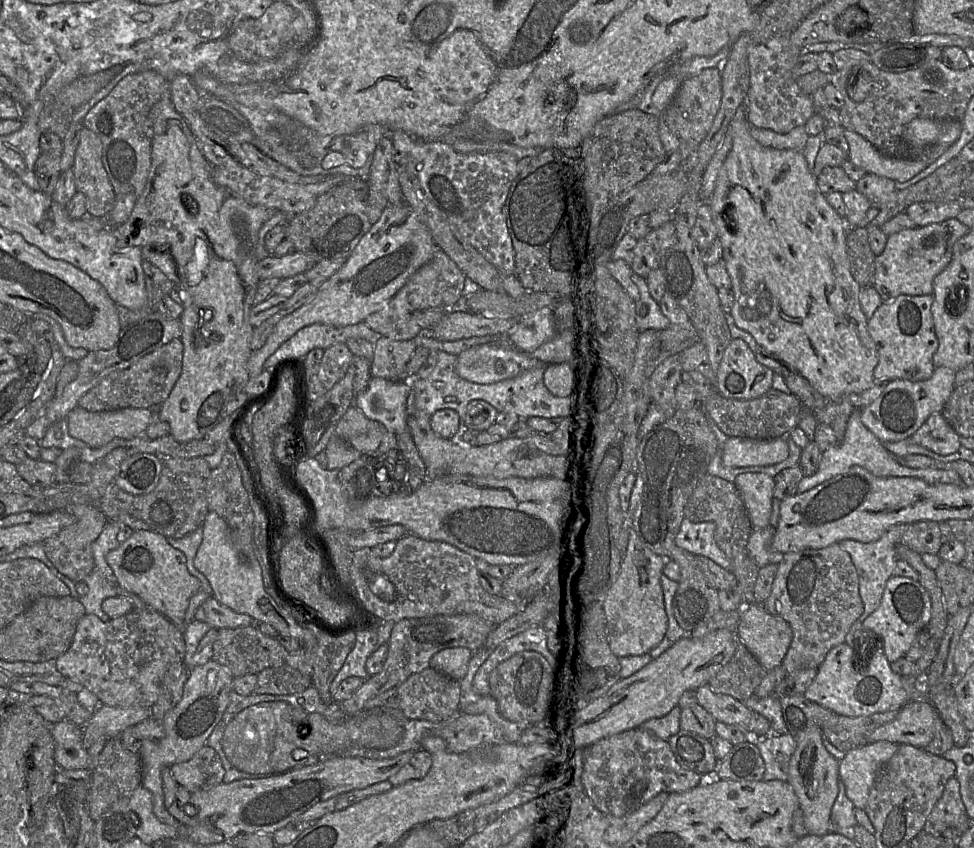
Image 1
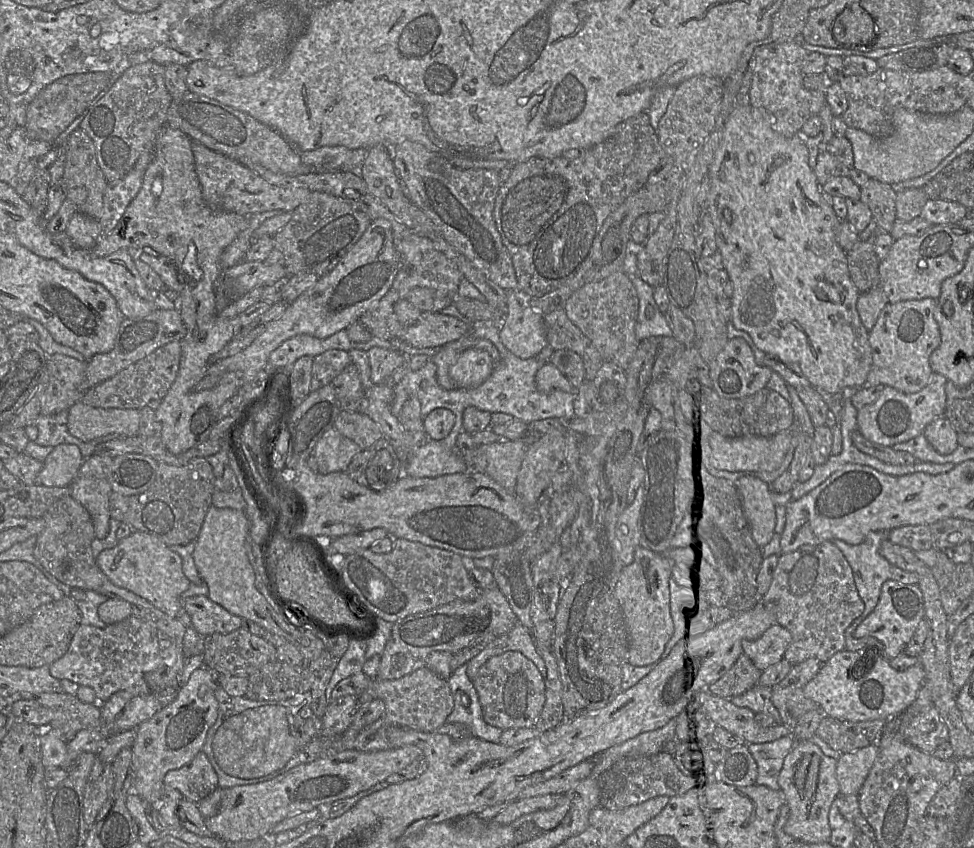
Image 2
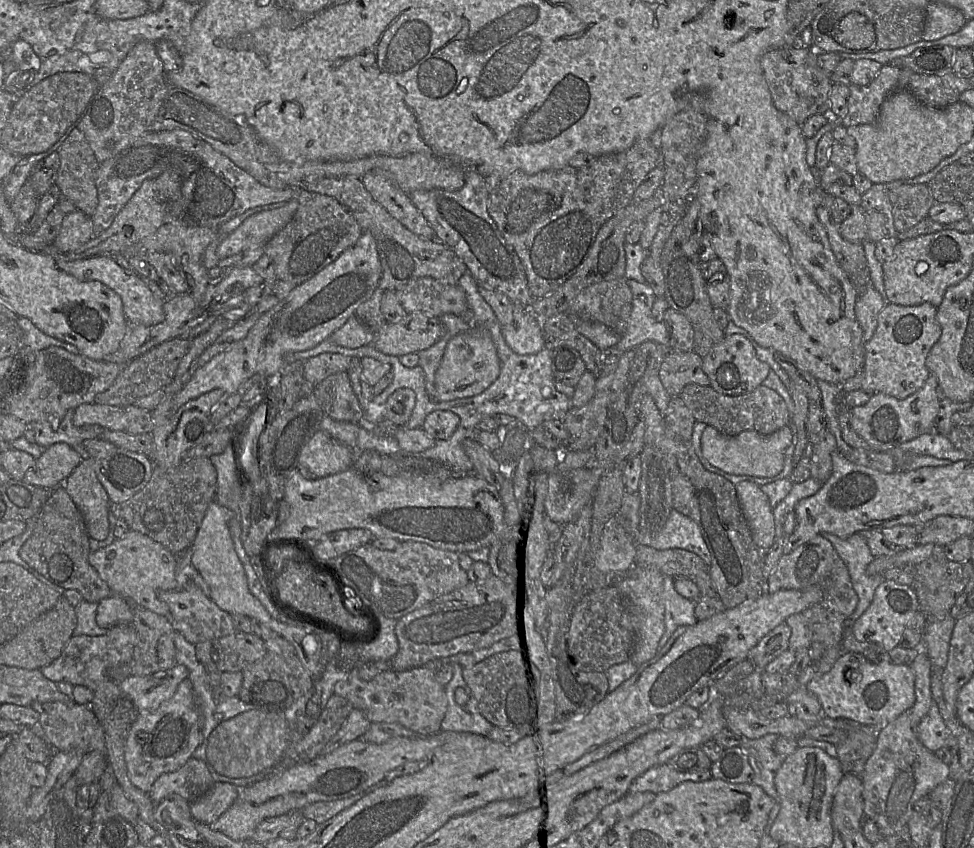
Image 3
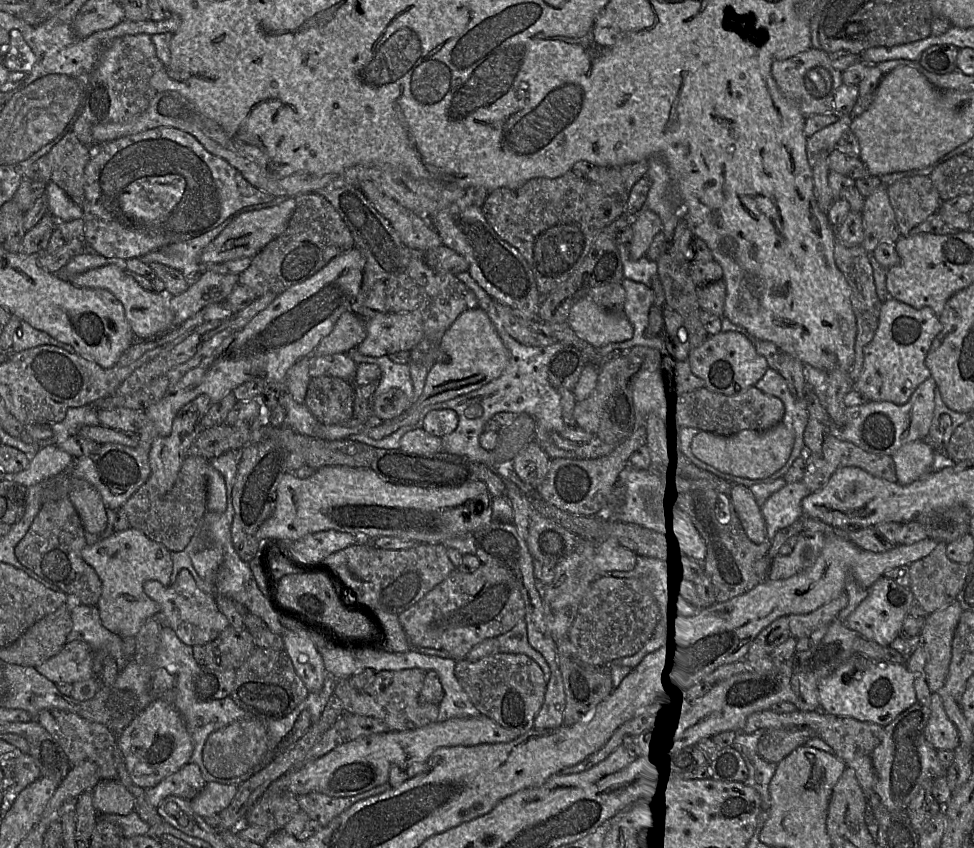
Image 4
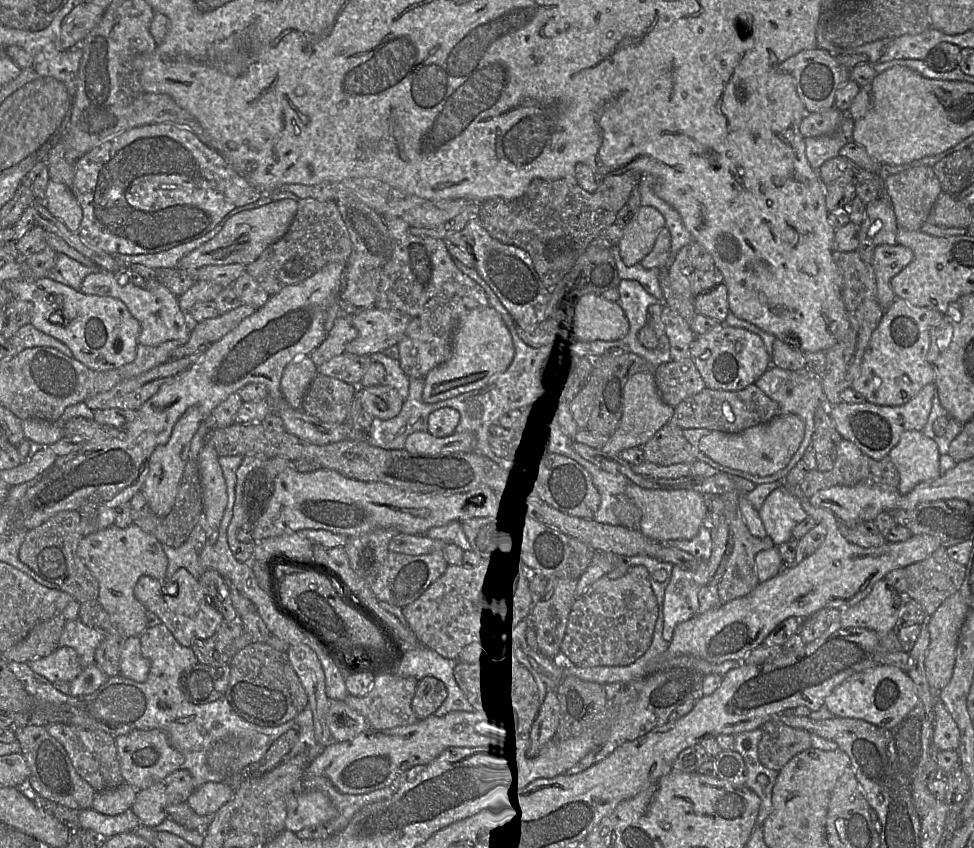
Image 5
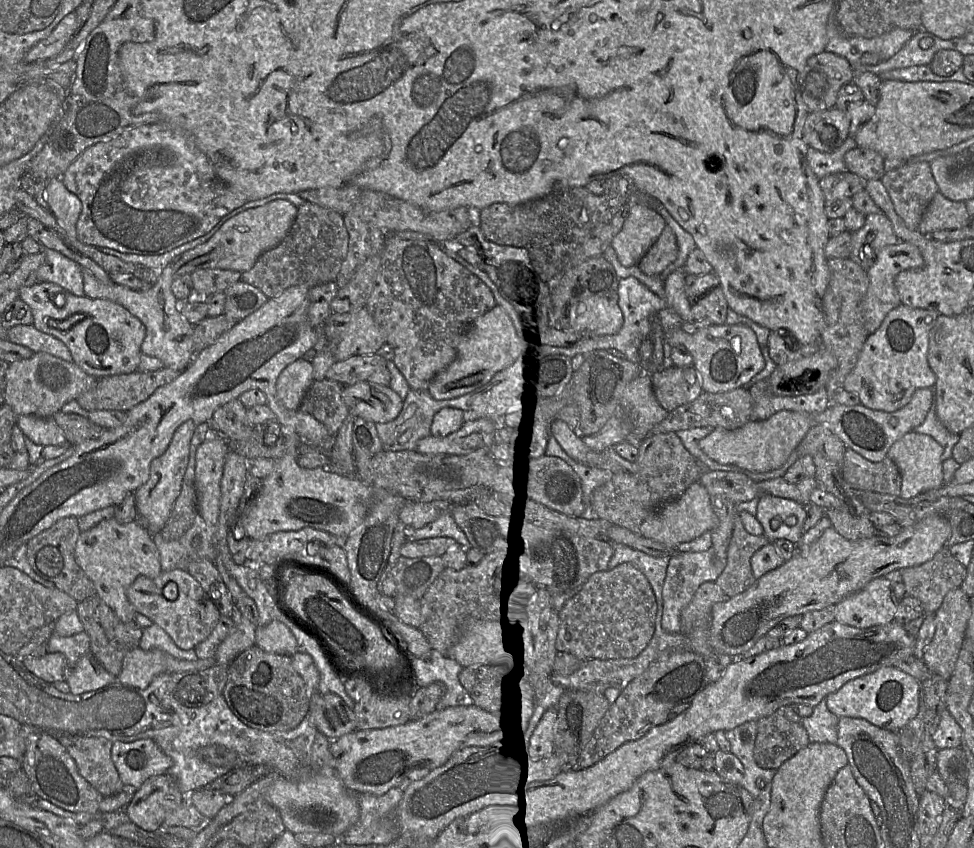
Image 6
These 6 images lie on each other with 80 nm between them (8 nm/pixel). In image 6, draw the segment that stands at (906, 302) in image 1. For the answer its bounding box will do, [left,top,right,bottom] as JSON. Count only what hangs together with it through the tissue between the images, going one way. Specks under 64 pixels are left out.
[842,303,939,412]

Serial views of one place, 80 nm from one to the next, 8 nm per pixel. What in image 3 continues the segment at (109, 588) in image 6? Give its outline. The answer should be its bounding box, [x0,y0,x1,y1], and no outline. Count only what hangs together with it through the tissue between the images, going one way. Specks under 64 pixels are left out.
[88,530,177,629]

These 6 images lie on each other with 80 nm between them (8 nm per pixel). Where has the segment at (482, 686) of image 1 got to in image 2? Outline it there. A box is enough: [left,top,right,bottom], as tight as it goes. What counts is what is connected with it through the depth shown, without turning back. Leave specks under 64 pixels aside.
[466,624,547,680]

